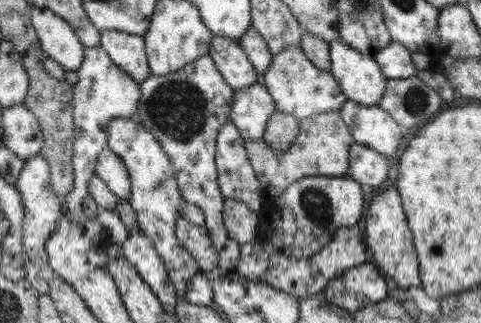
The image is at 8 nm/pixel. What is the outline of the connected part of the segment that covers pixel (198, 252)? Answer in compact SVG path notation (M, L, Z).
M181 210L177 215L176 237L193 256L201 272L214 270L218 266L219 255L213 248L209 231L204 226L198 226L185 219Z

